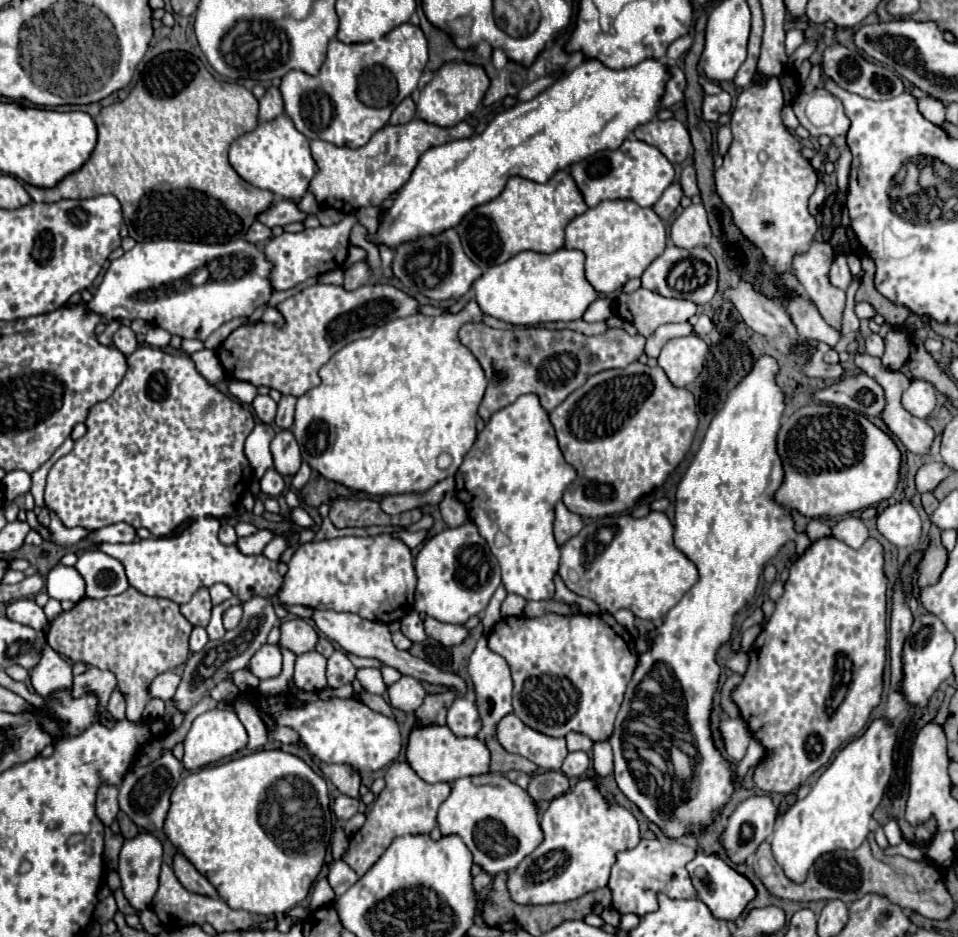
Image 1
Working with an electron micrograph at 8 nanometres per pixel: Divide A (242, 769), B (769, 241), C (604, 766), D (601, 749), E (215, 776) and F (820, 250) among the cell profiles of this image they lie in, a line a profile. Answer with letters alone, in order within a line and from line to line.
A E
B
C D
F

